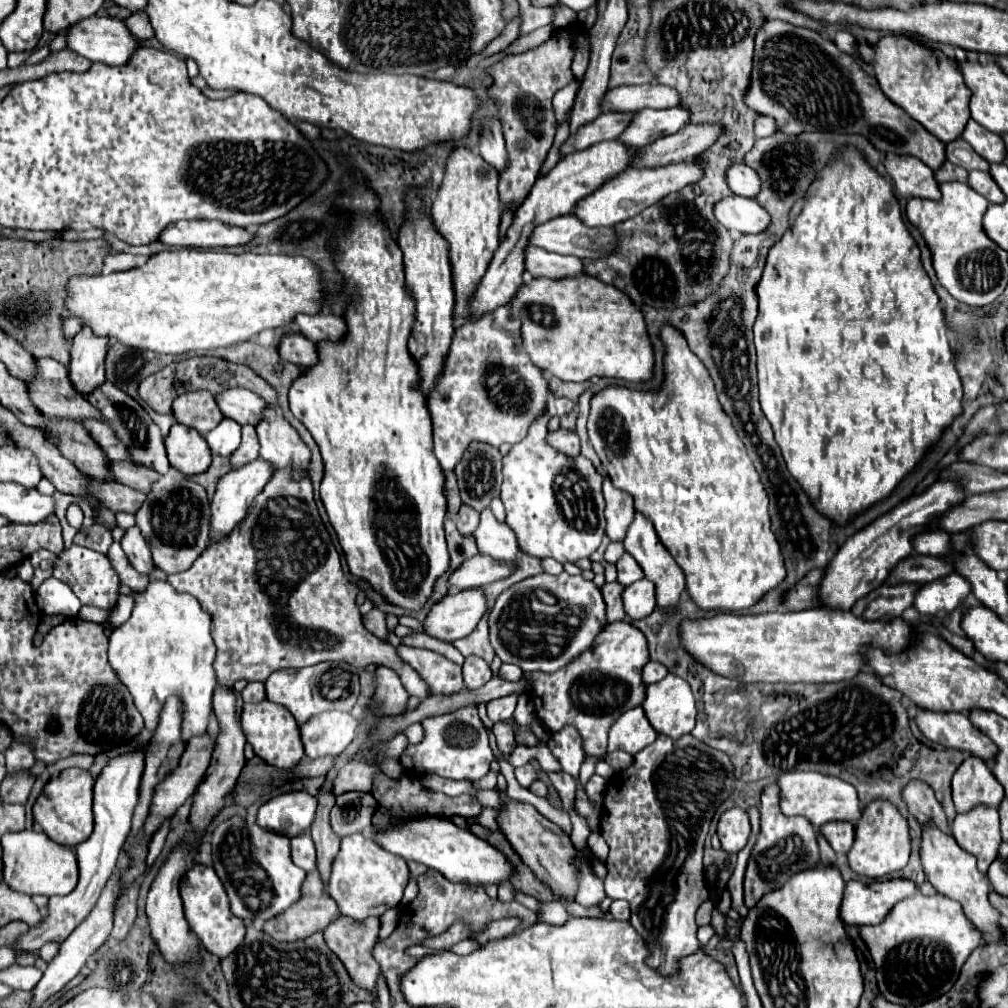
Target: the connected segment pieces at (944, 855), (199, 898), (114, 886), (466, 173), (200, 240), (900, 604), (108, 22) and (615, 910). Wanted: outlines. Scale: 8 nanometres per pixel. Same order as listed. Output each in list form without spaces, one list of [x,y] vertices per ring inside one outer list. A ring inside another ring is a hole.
[[[923,824],[923,834],[921,834],[921,864],[927,880],[935,886],[935,890],[947,898],[957,900],[965,916],[985,934],[989,940],[997,940],[1001,934],[1001,914],[989,904],[987,894],[989,894],[989,880],[985,874],[977,870],[977,858],[973,858],[969,852],[965,852],[951,834],[941,832],[935,824]]]
[[[197,864],[193,866],[181,880],[181,898],[183,898],[183,906],[185,906],[185,918],[191,926],[191,930],[197,934],[197,938],[203,942],[203,946],[219,956],[225,958],[229,956],[245,938],[245,924],[241,918],[237,918],[231,910],[229,910],[229,898],[225,894],[225,888],[221,884],[221,880],[217,878],[215,870],[211,866],[203,866]]]
[[[121,852],[121,854],[119,854],[117,868],[113,870],[113,874],[111,874],[111,878],[109,878],[109,882],[107,882],[107,886],[105,886],[101,898],[97,900],[95,908],[93,908],[91,914],[77,926],[77,930],[73,930],[73,932],[69,934],[69,938],[65,938],[65,942],[63,942],[61,948],[59,948],[59,954],[53,958],[53,962],[49,962],[49,966],[47,966],[43,978],[41,978],[41,980],[37,982],[37,986],[33,988],[33,1002],[31,1002],[31,1006],[41,1006],[49,996],[53,996],[55,992],[59,992],[71,978],[75,978],[75,976],[79,974],[79,970],[85,966],[87,958],[109,938],[111,928],[113,928],[113,910],[115,910],[113,902],[115,902],[115,896],[117,896],[117,890],[119,890],[119,870],[127,868],[127,864],[129,864],[129,860],[127,860],[125,852]]]
[[[457,146],[451,150],[445,166],[443,182],[431,206],[431,216],[435,228],[451,246],[453,262],[453,284],[455,284],[455,316],[467,318],[467,300],[473,294],[477,280],[485,274],[497,246],[499,246],[499,220],[501,220],[501,200],[499,200],[499,172],[489,166],[479,154],[467,146]]]
[[[181,220],[169,224],[159,242],[173,248],[225,248],[243,246],[253,232],[237,226],[225,226],[219,220]]]
[[[881,584],[877,590],[859,598],[851,612],[863,620],[887,620],[901,616],[901,612],[913,604],[917,588],[919,586],[913,584]]]
[[[89,16],[69,26],[65,32],[67,48],[75,54],[101,64],[125,64],[137,48],[135,38],[123,20]]]
[[[613,900],[609,912],[615,920],[629,920],[629,904],[625,900]]]

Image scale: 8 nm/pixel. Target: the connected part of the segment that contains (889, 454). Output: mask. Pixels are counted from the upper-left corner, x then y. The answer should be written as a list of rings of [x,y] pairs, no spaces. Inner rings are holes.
[[[845,146],[845,158],[829,162],[829,166],[825,166],[825,170],[821,170],[821,174],[809,184],[809,190],[797,202],[797,206],[791,208],[789,230],[781,236],[779,242],[769,248],[767,264],[757,286],[757,296],[759,316],[753,332],[757,348],[761,408],[773,426],[775,440],[781,446],[789,472],[807,492],[817,510],[821,510],[835,522],[847,522],[853,514],[891,494],[897,482],[921,460],[927,446],[935,444],[943,428],[949,426],[949,422],[957,414],[961,414],[963,396],[961,380],[955,370],[955,356],[947,338],[945,314],[939,306],[939,296],[933,290],[931,278],[923,268],[921,250],[901,218],[901,204],[893,192],[891,182],[877,170],[873,170],[873,166],[869,166],[869,162],[865,162],[865,158],[857,154],[857,150],[849,150],[849,146]]]

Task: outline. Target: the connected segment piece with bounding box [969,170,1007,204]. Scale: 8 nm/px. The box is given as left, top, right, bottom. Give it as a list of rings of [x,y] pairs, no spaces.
[[[979,170],[969,172],[969,186],[993,204],[1001,204],[1007,200],[1007,196],[1001,192],[1001,188],[997,186],[997,182],[991,178],[989,172],[979,172]]]

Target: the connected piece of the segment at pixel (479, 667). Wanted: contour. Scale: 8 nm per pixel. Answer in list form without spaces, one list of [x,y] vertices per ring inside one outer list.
[[[479,656],[465,658],[465,662],[463,662],[463,680],[465,680],[469,690],[475,690],[475,688],[483,686],[491,676],[493,676],[493,672],[491,672],[489,664],[483,658],[479,658]]]

